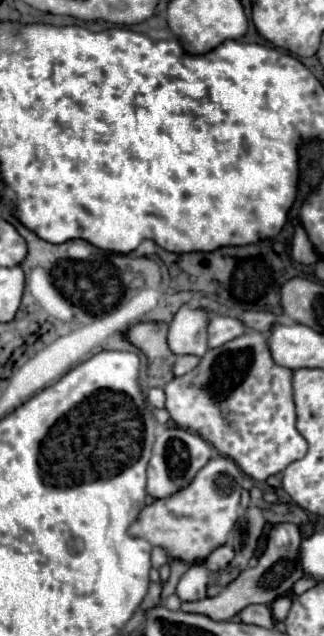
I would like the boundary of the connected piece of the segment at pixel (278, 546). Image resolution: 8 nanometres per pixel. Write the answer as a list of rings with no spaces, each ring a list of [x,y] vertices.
[[[275,524],[269,532],[269,542],[265,552],[259,558],[259,564],[255,568],[243,570],[235,582],[231,582],[227,588],[219,592],[215,598],[205,598],[199,602],[183,604],[183,612],[199,612],[213,620],[229,620],[235,614],[239,614],[249,604],[271,604],[279,596],[287,596],[291,592],[291,586],[303,576],[301,574],[301,562],[297,562],[297,554],[301,552],[301,532],[297,524]]]

